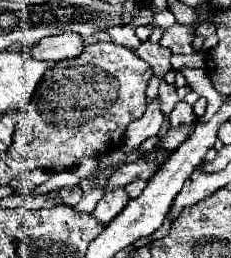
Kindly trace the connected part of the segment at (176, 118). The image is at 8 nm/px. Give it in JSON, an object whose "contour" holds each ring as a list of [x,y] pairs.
{"contour":[[[184,100],[176,102],[176,106],[174,106],[174,110],[172,110],[172,114],[170,114],[168,118],[170,118],[170,124],[172,124],[172,126],[180,126],[180,124],[194,124],[194,120],[196,120],[192,106],[188,106]]]}

